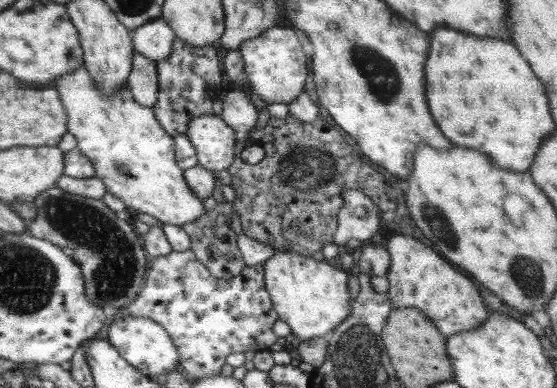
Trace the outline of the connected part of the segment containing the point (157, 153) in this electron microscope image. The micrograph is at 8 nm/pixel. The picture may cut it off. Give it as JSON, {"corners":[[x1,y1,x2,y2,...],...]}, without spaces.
{"corners":[[85,66,77,68,70,76,60,76,60,80,56,80,54,84,60,90,59,96,67,109,69,132,75,136,78,150,95,166,94,177,102,180,108,193,125,202,128,212,150,214,162,224,179,227,187,222,194,222,207,213,203,200,189,187,184,170,177,164,174,137,159,123,151,107,134,99,127,84,119,92,105,96,99,91]]}

